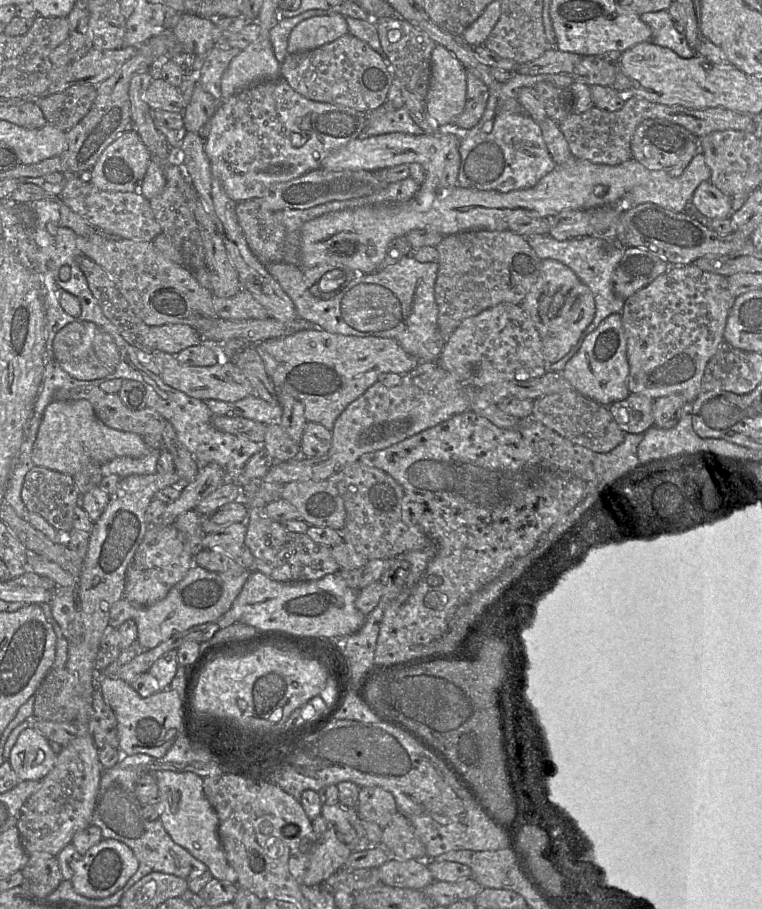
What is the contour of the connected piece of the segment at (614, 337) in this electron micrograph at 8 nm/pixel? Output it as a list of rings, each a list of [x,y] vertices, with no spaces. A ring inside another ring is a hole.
[[[612,314],[583,341],[579,351],[566,363],[562,375],[579,394],[601,404],[610,404],[626,399],[628,389],[629,363],[627,340],[621,314]]]

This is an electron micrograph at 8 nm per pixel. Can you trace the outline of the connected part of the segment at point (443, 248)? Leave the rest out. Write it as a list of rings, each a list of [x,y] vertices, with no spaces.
[[[511,231],[461,232],[444,236],[436,248],[439,253],[439,268],[435,282],[435,299],[438,306],[438,326],[445,341],[467,318],[501,303],[522,304],[540,274],[542,260],[524,236]]]

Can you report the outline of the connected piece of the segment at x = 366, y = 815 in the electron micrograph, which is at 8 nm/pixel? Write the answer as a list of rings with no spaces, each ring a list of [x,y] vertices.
[[[378,786],[360,787],[356,811],[361,819],[385,827],[398,811],[393,795]]]

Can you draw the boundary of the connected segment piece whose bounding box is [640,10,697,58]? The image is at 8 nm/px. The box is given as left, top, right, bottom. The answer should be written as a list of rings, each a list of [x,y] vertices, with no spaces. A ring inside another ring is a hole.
[[[668,11],[646,12],[640,15],[651,31],[651,42],[674,51],[680,57],[691,58],[697,55],[689,45],[684,33],[679,32]]]

